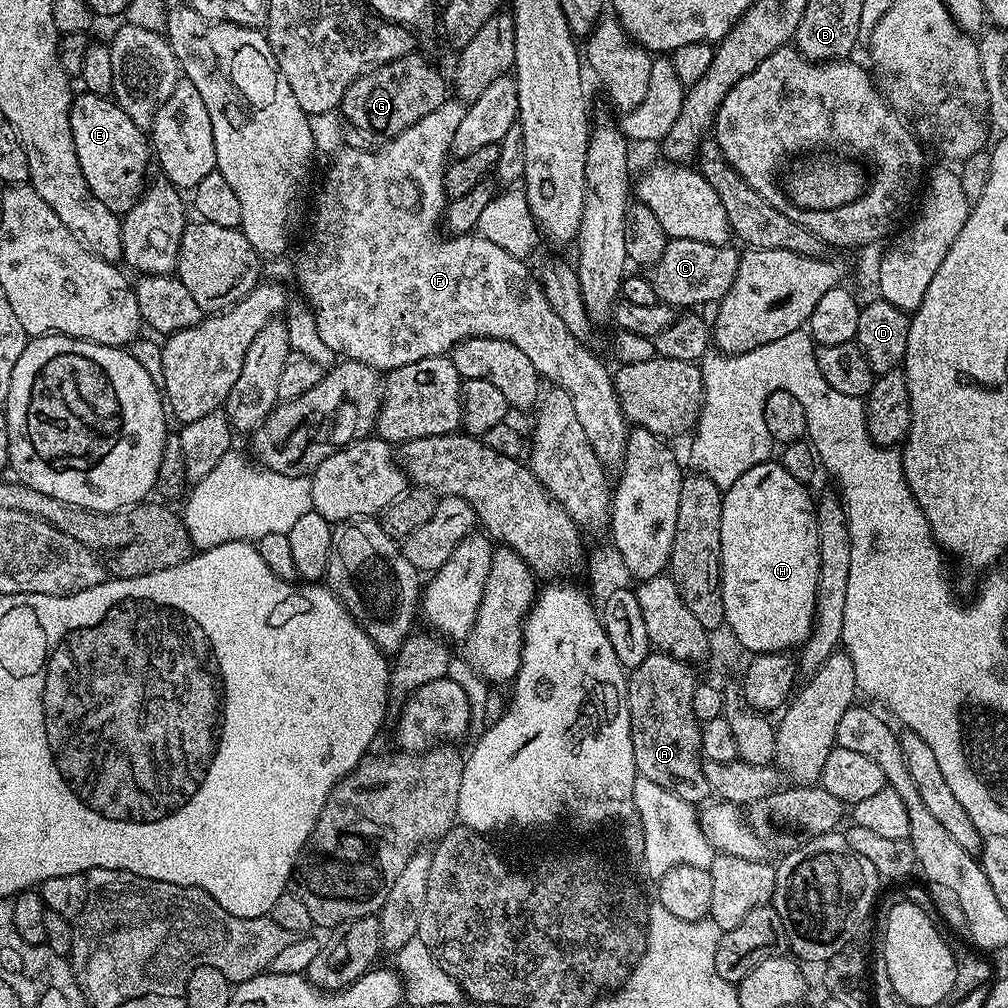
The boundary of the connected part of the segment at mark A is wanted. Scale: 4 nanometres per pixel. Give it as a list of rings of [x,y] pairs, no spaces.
[[[652,652],[640,666],[628,676],[627,706],[630,710],[631,742],[634,751],[634,764],[637,775],[670,790],[688,804],[701,805],[712,796],[710,784],[706,781],[701,762],[701,723],[693,710],[693,692],[698,683],[693,668],[682,661],[661,652]]]

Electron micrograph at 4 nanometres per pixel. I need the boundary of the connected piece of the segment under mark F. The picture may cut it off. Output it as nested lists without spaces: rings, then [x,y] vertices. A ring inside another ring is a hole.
[[[458,98],[445,100],[442,106],[431,114],[426,114],[425,118],[420,118],[414,126],[410,126],[404,132],[399,132],[391,137],[380,149],[372,148],[349,148],[344,146],[331,157],[332,165],[328,168],[328,173],[324,176],[324,185],[320,188],[320,193],[316,196],[316,221],[312,224],[312,240],[308,240],[300,248],[300,253],[294,260],[294,280],[300,283],[303,297],[315,311],[318,332],[322,336],[323,342],[334,354],[349,360],[357,360],[366,366],[377,370],[391,370],[398,366],[410,366],[410,362],[418,362],[422,358],[431,356],[442,356],[451,353],[457,344],[463,340],[468,340],[471,336],[485,336],[486,338],[502,338],[506,342],[514,342],[530,362],[534,362],[534,370],[545,381],[559,386],[570,394],[570,402],[574,402],[574,410],[578,413],[578,422],[582,425],[582,430],[586,433],[586,438],[590,438],[590,444],[594,446],[594,454],[603,462],[605,469],[616,470],[623,465],[624,451],[630,425],[622,414],[622,406],[618,402],[616,393],[616,382],[613,373],[608,372],[608,368],[591,352],[588,348],[583,348],[581,341],[570,330],[566,330],[566,322],[554,314],[550,307],[550,302],[546,302],[544,287],[540,285],[539,279],[535,275],[528,273],[528,264],[525,261],[514,258],[514,254],[506,254],[502,246],[494,246],[485,236],[479,234],[469,234],[459,237],[458,242],[442,237],[436,233],[436,227],[441,227],[444,210],[446,207],[446,197],[444,194],[444,170],[450,163],[450,155],[454,135],[458,130],[459,123],[465,117],[467,107]]]

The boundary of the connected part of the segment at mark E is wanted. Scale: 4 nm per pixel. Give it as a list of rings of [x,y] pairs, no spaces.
[[[87,90],[81,93],[72,98],[70,134],[74,134],[74,150],[78,154],[78,166],[82,166],[82,178],[86,178],[90,194],[106,210],[117,214],[129,212],[140,201],[149,179],[148,160],[150,164],[154,156],[149,137],[145,129],[134,126],[130,114],[123,112],[115,100]]]

